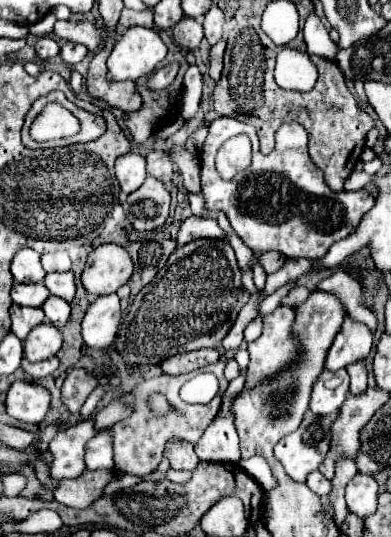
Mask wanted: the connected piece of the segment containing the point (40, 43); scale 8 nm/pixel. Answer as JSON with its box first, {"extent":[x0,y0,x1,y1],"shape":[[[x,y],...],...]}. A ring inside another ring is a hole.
{"extent":[34,35,60,61],"shape":[[[42,35],[42,37],[38,37],[34,49],[36,49],[36,55],[38,55],[40,59],[44,59],[44,61],[46,61],[46,59],[52,59],[52,57],[56,57],[56,55],[60,53],[58,43],[56,43],[50,35]]]}

